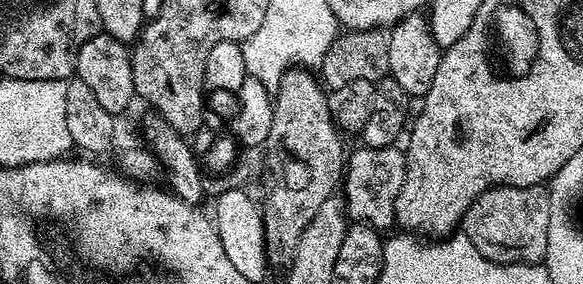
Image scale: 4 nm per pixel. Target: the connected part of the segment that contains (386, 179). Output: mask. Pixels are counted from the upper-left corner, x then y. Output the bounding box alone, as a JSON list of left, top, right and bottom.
[341,145,406,229]

